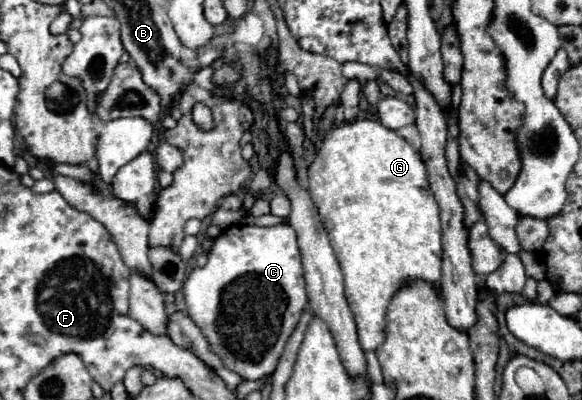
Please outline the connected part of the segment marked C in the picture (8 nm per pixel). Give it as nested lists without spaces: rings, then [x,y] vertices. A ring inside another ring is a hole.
[[[234,224],[222,230],[208,252],[206,266],[194,268],[182,290],[190,318],[200,326],[212,350],[220,354],[224,366],[240,374],[244,380],[260,380],[270,376],[300,320],[300,314],[308,304],[296,232],[288,224],[276,224],[270,228]]]

